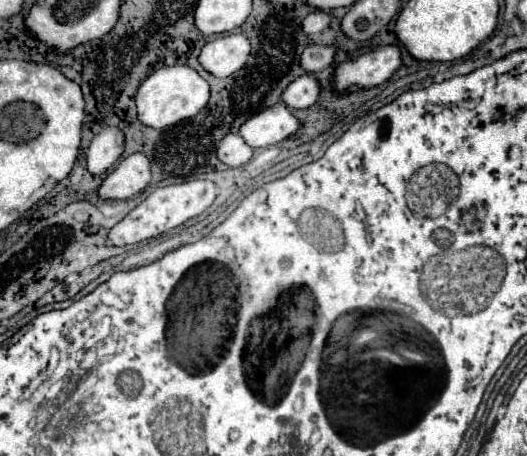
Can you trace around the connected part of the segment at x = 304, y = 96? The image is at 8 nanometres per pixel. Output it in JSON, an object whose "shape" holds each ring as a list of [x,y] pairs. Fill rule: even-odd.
{"shape":[[[303,74],[287,86],[287,90],[283,94],[283,102],[289,108],[309,108],[317,102],[317,98],[321,94],[321,82],[311,76],[313,74]]]}

